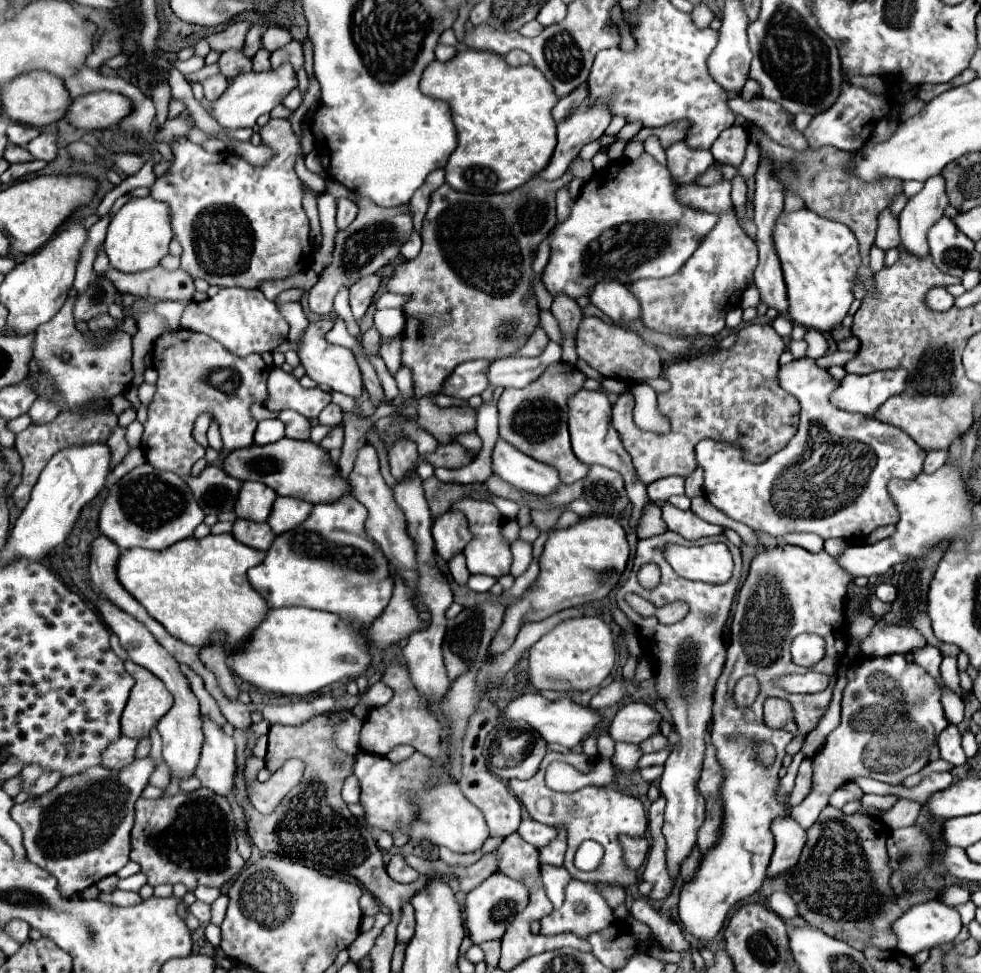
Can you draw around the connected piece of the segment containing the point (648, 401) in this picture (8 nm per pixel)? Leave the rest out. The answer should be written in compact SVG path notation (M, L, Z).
M641 382L635 384L631 392L635 394L635 412L633 412L635 424L639 428L648 428L651 432L668 433L670 425L667 418L658 410L655 390Z

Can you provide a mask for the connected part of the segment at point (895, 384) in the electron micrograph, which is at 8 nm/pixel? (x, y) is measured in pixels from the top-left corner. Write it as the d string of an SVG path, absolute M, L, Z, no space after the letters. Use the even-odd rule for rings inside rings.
M903 368L871 372L867 376L847 374L831 394L831 402L847 412L873 416L885 400L905 390L905 380L907 370Z

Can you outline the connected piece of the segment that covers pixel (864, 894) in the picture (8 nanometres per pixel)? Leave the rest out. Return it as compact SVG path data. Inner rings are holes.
M827 806L819 820L807 830L807 850L801 852L801 858L795 866L795 870L789 870L785 876L779 878L765 878L759 894L763 898L769 898L773 892L783 890L787 892L795 904L799 916L809 924L819 930L823 930L827 936L839 938L853 946L855 950L865 950L867 946L877 946L879 950L893 950L897 946L897 936L891 934L891 922L895 922L909 906L921 904L927 900L935 900L937 892L935 890L923 890L923 892L913 892L913 894L903 894L895 896L891 886L889 886L889 856L885 842L887 838L881 838L881 820L871 818L865 814L843 814L839 808Z

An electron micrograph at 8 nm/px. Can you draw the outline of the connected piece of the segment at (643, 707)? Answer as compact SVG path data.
M631 702L623 706L611 722L611 738L615 742L639 744L661 732L663 716L649 704Z

